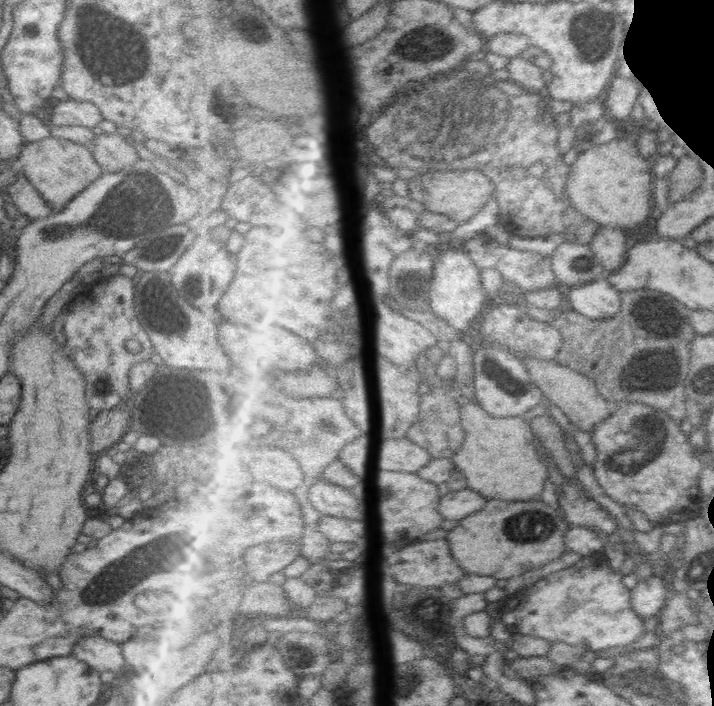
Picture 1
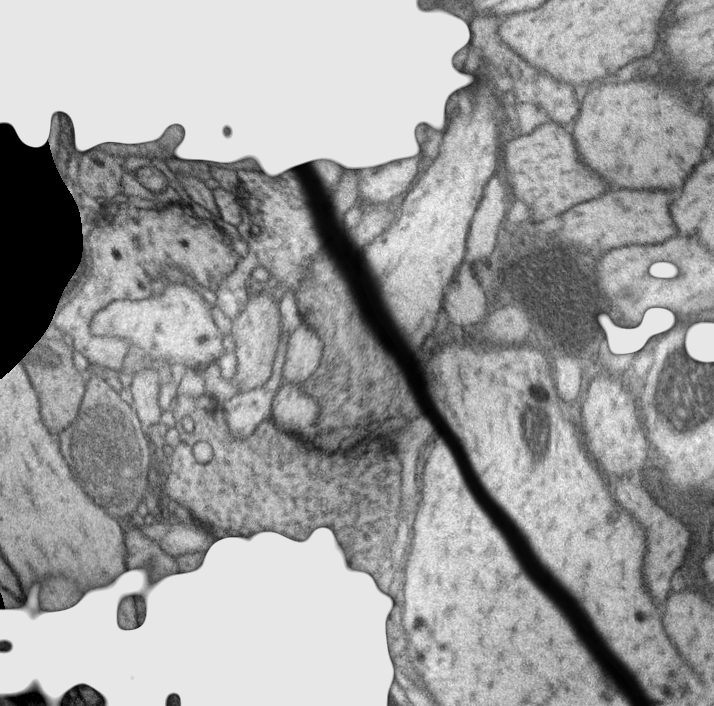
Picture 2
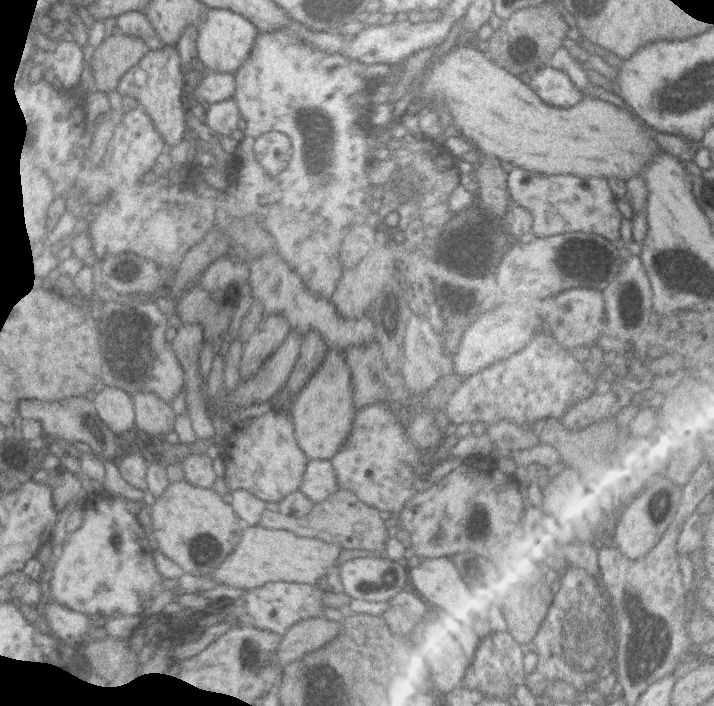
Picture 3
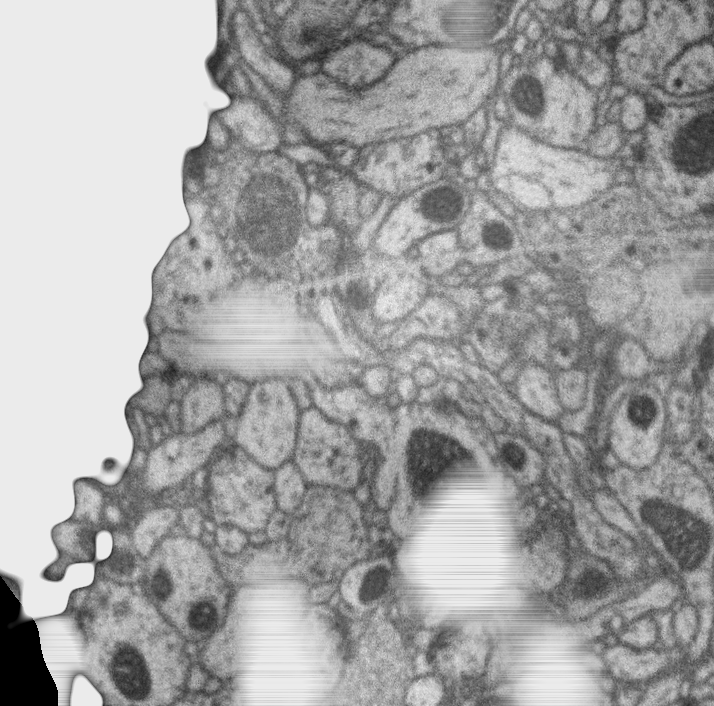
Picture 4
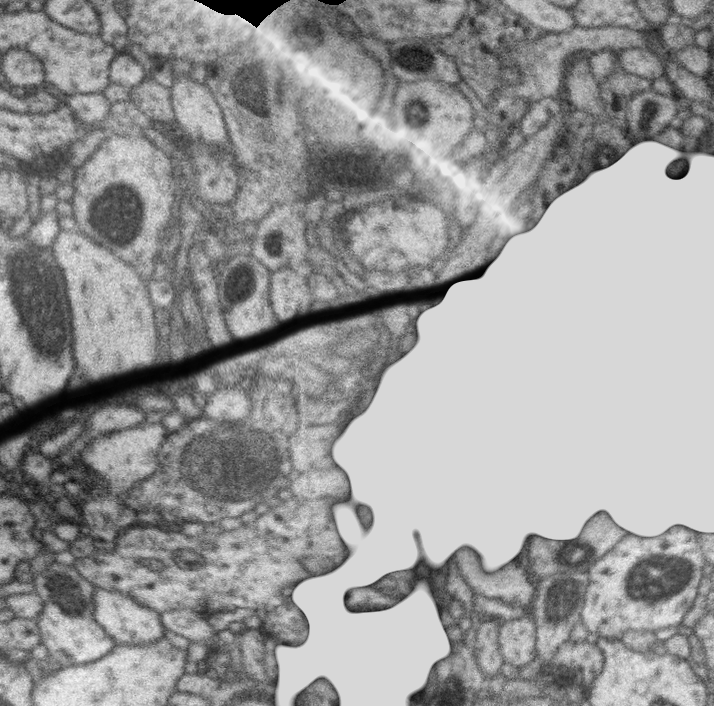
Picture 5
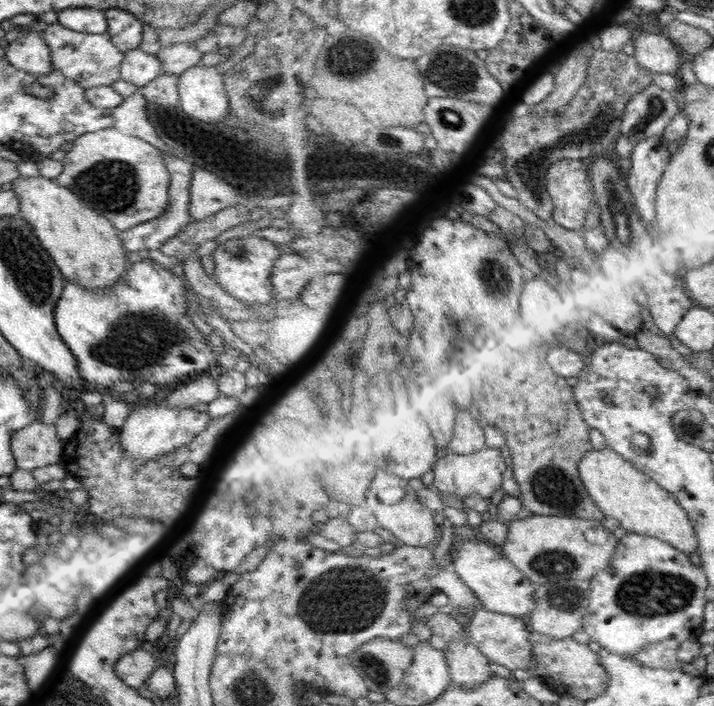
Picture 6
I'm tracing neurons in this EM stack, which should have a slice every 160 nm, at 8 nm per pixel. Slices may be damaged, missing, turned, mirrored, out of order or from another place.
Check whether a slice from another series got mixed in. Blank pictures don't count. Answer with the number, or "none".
2

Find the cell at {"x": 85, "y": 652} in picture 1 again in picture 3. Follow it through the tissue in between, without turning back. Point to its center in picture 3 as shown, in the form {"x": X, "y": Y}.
{"x": 216, "y": 85}

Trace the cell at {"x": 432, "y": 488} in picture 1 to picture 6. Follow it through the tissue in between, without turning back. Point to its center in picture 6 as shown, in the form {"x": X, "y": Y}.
{"x": 483, "y": 473}

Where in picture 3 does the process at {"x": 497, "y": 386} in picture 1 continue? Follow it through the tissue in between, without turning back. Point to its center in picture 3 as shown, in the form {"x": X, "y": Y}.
{"x": 372, "y": 579}

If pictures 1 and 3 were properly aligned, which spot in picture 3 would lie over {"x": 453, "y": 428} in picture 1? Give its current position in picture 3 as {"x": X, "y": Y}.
{"x": 338, "y": 533}

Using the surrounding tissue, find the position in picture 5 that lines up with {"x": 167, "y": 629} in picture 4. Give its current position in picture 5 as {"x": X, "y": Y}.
{"x": 628, "y": 546}

